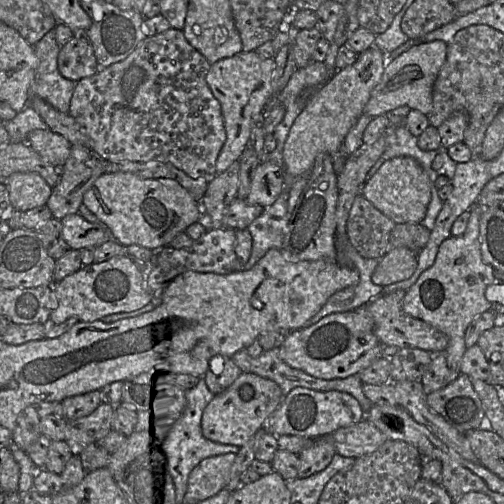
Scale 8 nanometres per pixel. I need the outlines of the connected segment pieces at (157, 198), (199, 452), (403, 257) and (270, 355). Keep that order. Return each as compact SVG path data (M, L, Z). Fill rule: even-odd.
M109 172L99 176L84 193L82 204L108 228L111 236L120 244L139 245L153 252L168 246L185 229L199 221L202 208L190 193L172 179L145 179L130 172Z
M199 378L196 386L185 392L187 405L183 417L178 425L178 430L168 446L164 449L171 463L174 478L179 489L180 497L183 498L187 490L188 476L190 472L204 459L223 455L227 453L238 454L240 447L234 445L220 444L212 442L204 437L202 433L201 420L205 407L214 398L214 394L209 391L204 378Z
M400 246L390 250L378 262L372 274L374 284L387 286L410 278L418 261L418 253Z
M274 347L271 350L264 351L258 357L251 357L247 353L246 349L242 349L234 353L231 359L240 368L242 372L254 373L261 377L276 382L279 385L283 396L287 395L292 389L296 387L304 387L317 391L342 391L347 392L351 394L354 398L356 398L359 401L365 413L367 413L373 406L373 403L363 393L362 390L363 383L361 382L360 378L357 375L351 375L347 378L331 379L331 380L313 377L302 370L292 368L288 364L286 364L280 357L279 347Z

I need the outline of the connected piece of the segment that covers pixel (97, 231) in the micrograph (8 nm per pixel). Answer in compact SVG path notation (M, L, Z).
M77 213L65 216L60 222L63 239L71 249L96 247L109 239L104 227L87 221Z

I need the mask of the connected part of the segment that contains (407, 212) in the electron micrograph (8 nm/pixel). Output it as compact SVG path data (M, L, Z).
M395 157L382 164L361 187L362 195L379 211L396 223L421 223L431 200L428 175L411 157Z

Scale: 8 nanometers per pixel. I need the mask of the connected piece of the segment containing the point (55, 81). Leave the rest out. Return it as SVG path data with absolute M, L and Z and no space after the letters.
M55 28L32 46L38 59L34 80L28 89L28 105L30 98L38 96L61 113L68 113L75 83L63 77L57 66L60 51L55 38Z

